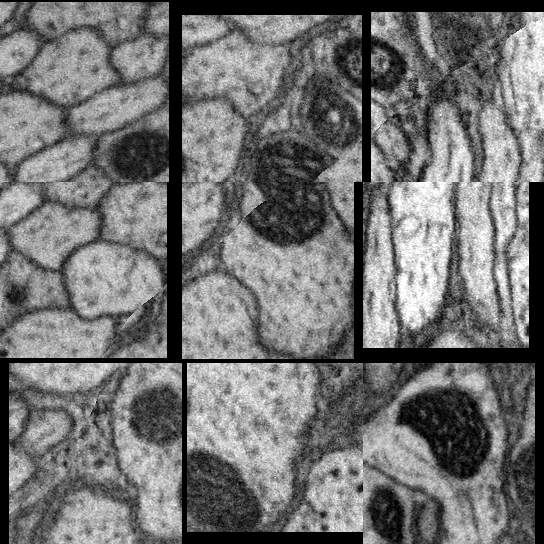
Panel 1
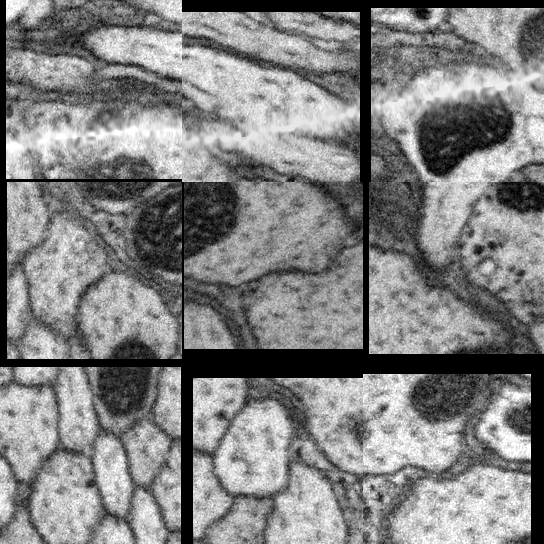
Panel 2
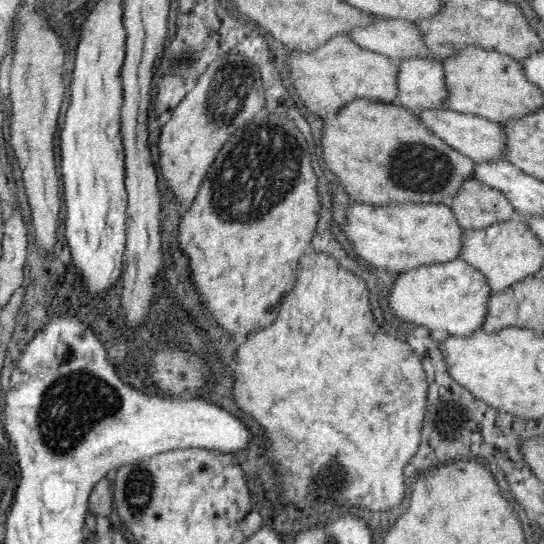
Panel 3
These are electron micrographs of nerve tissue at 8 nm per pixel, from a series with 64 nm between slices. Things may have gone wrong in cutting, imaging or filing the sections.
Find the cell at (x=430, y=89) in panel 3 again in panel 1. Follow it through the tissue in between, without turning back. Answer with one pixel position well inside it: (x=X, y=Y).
(x=141, y=57)

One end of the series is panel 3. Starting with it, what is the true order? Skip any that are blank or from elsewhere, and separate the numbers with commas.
3, 2, 1

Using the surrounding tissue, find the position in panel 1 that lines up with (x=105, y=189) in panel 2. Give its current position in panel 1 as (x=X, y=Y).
(x=313, y=95)

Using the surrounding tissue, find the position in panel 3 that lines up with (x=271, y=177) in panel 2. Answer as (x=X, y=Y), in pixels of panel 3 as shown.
(x=166, y=254)

